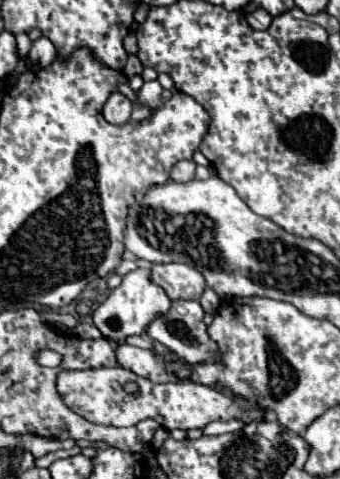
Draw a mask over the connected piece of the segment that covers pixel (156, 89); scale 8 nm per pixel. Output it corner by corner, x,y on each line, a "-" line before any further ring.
158,80
144,82
144,86
138,92
138,100
150,108
156,108
162,104
162,86

